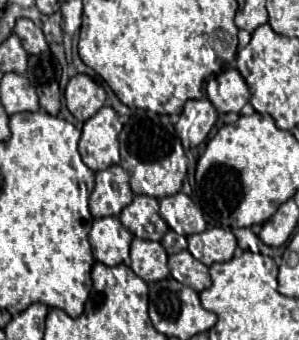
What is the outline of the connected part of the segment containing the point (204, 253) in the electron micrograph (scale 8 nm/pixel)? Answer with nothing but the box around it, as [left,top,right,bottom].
[187,228,237,266]

